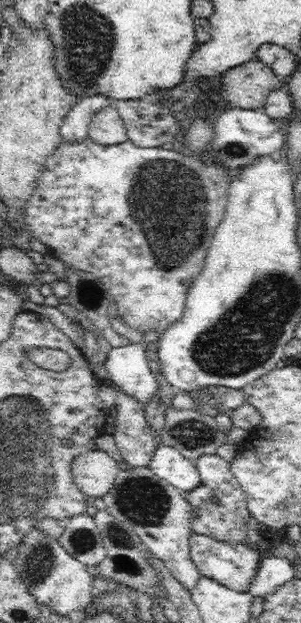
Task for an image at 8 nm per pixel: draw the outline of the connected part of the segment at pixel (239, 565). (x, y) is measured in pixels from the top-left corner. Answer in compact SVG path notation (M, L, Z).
M193 532L189 538L191 560L199 569L199 574L238 592L247 592L256 577L262 557L256 545L247 543L224 543L223 540L211 538Z

